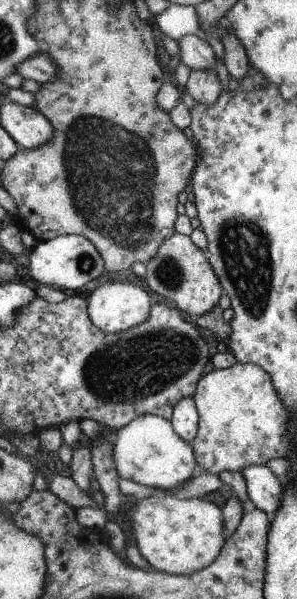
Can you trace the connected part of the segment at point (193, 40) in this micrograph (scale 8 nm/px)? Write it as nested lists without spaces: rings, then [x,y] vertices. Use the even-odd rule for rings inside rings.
[[[186,34],[176,40],[180,48],[180,60],[194,70],[212,70],[216,64],[214,45],[196,35]]]

